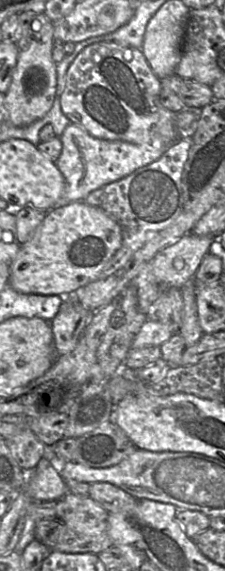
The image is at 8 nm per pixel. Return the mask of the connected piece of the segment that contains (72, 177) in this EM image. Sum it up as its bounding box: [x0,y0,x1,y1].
[55,123,170,201]

